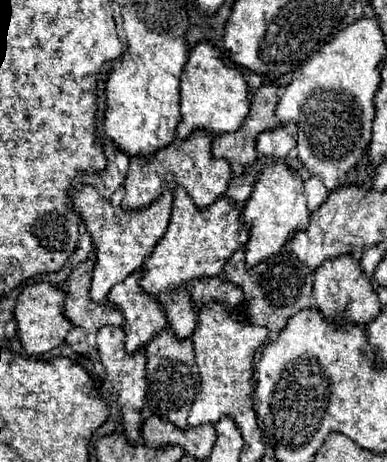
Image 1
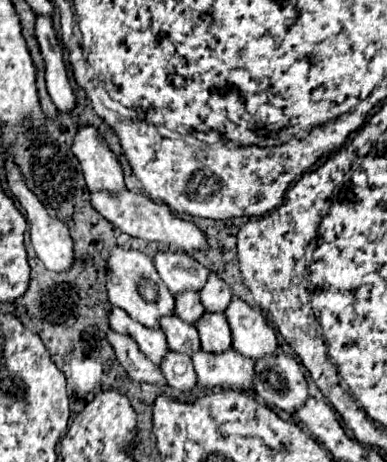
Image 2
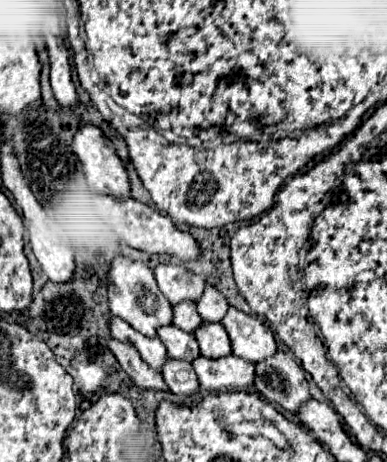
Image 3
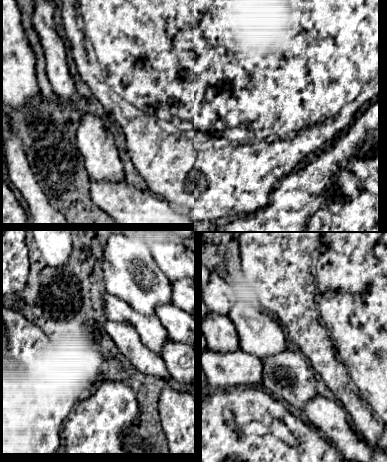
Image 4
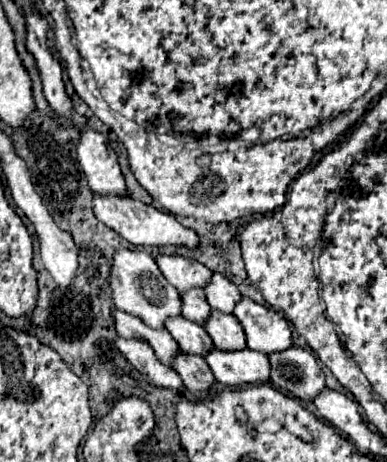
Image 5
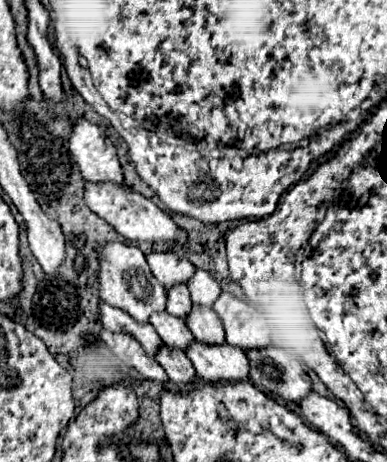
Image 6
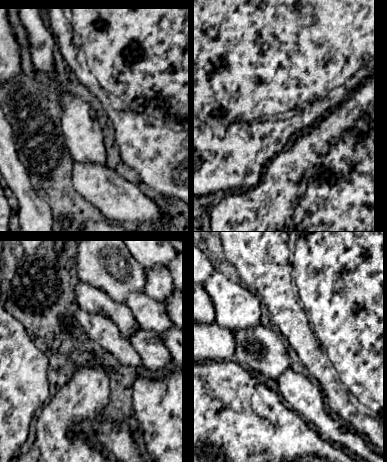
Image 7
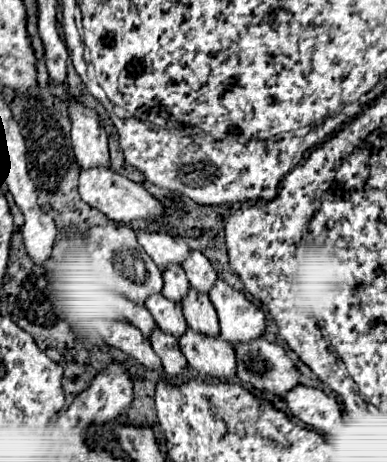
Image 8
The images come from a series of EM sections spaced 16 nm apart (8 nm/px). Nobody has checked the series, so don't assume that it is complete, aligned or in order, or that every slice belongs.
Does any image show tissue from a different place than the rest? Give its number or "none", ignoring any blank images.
1

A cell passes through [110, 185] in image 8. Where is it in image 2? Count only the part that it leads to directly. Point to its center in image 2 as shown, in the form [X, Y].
[138, 217]

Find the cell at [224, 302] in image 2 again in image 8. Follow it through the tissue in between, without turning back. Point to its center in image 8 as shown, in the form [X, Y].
[201, 277]

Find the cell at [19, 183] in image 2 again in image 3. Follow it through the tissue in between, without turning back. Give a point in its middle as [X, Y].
[52, 245]

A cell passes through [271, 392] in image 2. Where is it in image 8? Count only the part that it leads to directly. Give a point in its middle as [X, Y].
[263, 367]

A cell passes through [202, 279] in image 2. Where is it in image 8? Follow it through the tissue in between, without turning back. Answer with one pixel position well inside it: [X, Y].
[167, 251]

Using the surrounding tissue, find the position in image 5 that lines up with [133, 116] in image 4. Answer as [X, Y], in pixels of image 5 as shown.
[134, 131]

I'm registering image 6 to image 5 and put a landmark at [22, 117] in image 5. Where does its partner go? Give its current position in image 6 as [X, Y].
[17, 107]

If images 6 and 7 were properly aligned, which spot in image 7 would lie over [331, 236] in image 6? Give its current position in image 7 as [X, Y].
[314, 212]

